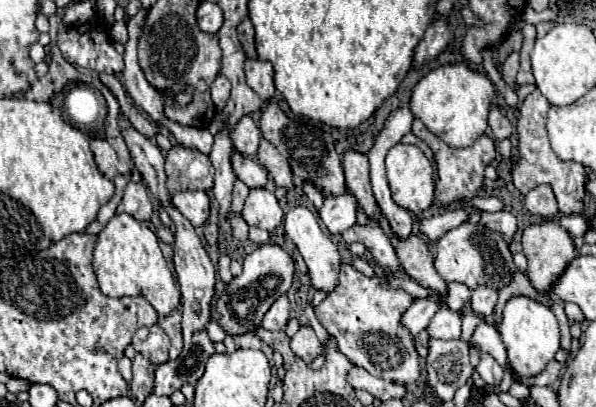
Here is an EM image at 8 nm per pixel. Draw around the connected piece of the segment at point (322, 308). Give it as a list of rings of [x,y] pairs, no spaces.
[[[344,263],[338,287],[316,307],[316,317],[338,341],[338,349],[350,359],[350,363],[364,367],[374,377],[406,385],[420,377],[420,363],[412,333],[400,325],[400,317],[412,301],[414,299],[406,291],[382,287],[378,275],[368,279],[352,265]]]

